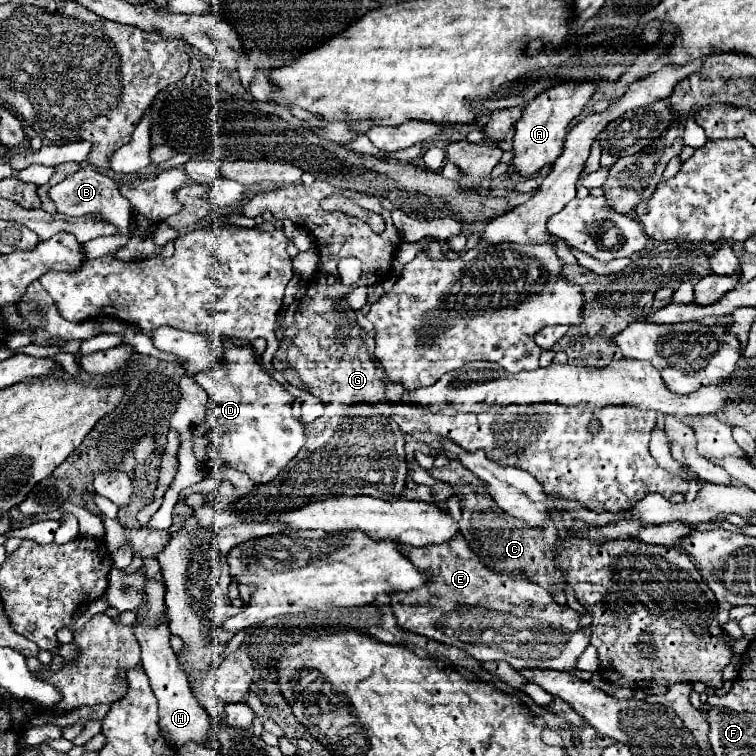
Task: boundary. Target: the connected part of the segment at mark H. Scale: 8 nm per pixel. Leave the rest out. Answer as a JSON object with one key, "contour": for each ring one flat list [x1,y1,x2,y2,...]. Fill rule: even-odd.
{"contour":[[158,573,154,579,146,579,144,587,144,601,140,605,140,609,136,611,136,639,140,643,140,651,142,651,142,669,146,671,148,679,150,679,150,687,154,697,158,699,158,725,160,725,160,733,164,735,164,739,174,745,174,747,182,747,188,741,196,741,196,743,208,743,210,739,210,729,212,729,212,721,206,713,204,707,198,705,190,685,188,685,188,677,186,673,180,669,176,653,172,651,170,645,170,629,164,617,164,593,166,593,166,585,162,579,162,573]]}

